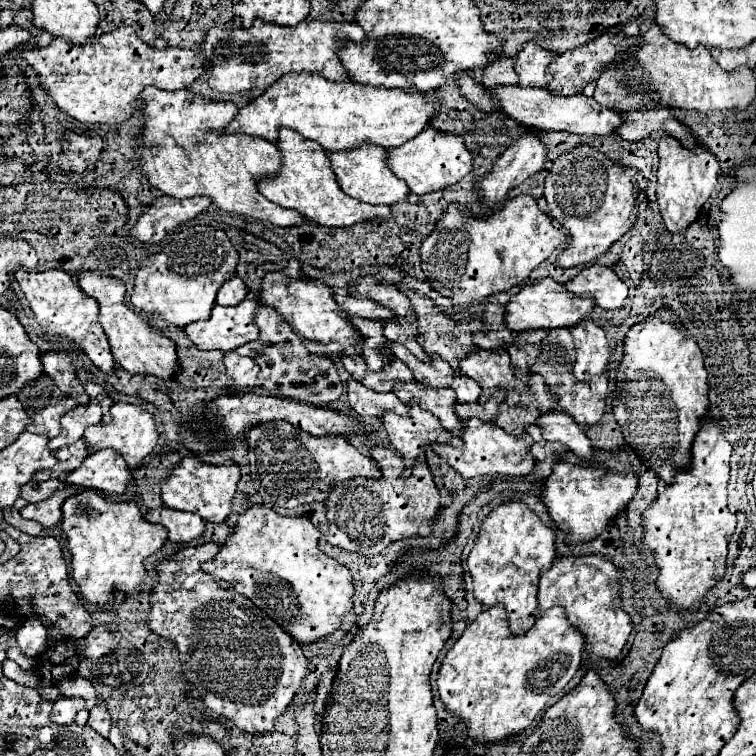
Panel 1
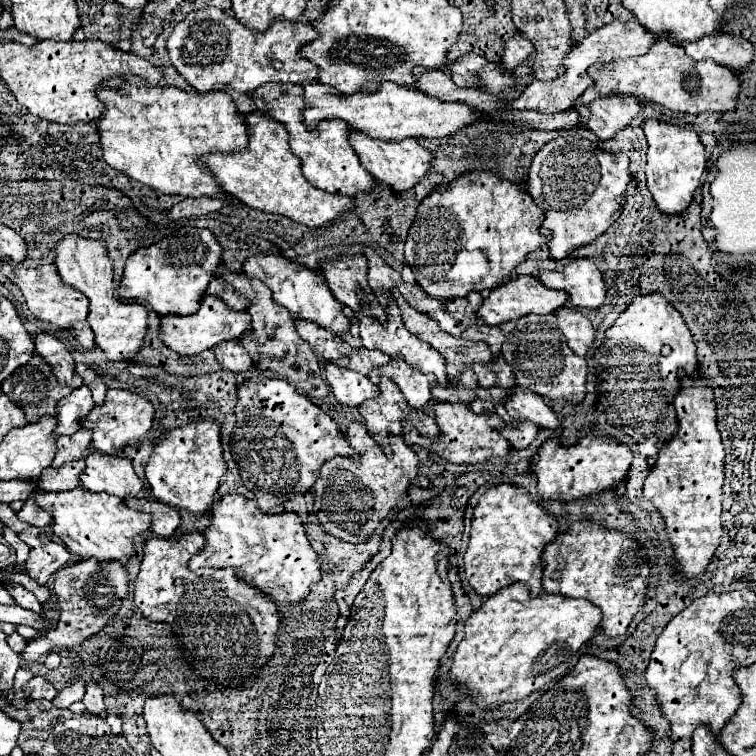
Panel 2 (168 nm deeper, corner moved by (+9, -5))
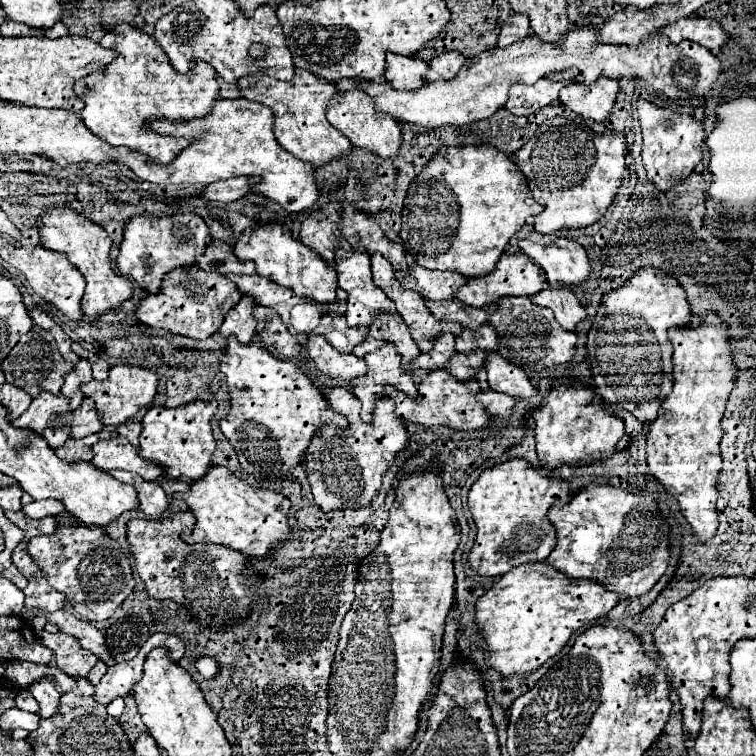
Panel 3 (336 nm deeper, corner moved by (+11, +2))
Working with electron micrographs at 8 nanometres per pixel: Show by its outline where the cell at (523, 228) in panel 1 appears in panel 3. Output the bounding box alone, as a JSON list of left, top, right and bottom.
[399,145,543,277]

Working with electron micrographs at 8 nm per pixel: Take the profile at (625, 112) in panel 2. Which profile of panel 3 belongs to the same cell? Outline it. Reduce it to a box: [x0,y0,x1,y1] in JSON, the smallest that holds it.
[559,77,619,121]

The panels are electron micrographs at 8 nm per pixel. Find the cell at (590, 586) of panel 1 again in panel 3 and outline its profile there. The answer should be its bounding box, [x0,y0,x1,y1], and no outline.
[547,483,669,599]

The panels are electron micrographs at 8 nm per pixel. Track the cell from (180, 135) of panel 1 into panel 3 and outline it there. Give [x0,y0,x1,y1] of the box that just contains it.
[73,21,219,165]

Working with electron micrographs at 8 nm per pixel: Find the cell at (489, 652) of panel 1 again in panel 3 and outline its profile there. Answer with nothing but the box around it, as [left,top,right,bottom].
[475,561,617,677]

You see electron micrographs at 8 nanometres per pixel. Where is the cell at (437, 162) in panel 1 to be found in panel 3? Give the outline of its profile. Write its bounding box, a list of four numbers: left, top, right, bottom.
[327,89,401,159]

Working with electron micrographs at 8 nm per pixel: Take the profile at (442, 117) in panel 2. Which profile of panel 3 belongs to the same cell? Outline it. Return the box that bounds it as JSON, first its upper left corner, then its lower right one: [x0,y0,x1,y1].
[335,27,721,129]

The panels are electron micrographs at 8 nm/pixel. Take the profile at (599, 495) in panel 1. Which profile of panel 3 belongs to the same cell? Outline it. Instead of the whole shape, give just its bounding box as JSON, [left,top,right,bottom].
[533,379,625,467]

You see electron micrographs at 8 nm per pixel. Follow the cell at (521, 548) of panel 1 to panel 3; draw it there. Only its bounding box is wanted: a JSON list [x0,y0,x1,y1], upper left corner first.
[469,459,569,577]

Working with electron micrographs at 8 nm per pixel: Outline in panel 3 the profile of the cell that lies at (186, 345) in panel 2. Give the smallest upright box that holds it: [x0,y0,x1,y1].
[135,263,241,339]

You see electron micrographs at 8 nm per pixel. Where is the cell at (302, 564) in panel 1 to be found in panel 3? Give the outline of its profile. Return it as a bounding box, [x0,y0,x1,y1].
[181,465,291,557]

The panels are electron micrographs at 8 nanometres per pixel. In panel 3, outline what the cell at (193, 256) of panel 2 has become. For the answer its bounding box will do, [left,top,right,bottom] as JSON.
[117,213,209,293]

